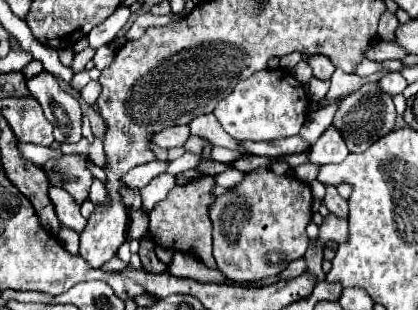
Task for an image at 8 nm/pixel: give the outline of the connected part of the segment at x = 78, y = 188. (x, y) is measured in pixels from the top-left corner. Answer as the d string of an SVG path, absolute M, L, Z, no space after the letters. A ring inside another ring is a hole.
M62 154L59 158L49 159L41 169L45 169L47 173L51 173L51 171L61 173L61 185L59 187L65 189L75 199L77 205L83 205L87 201L87 197L89 197L89 187L93 183L93 173L87 168L89 160L86 154Z

